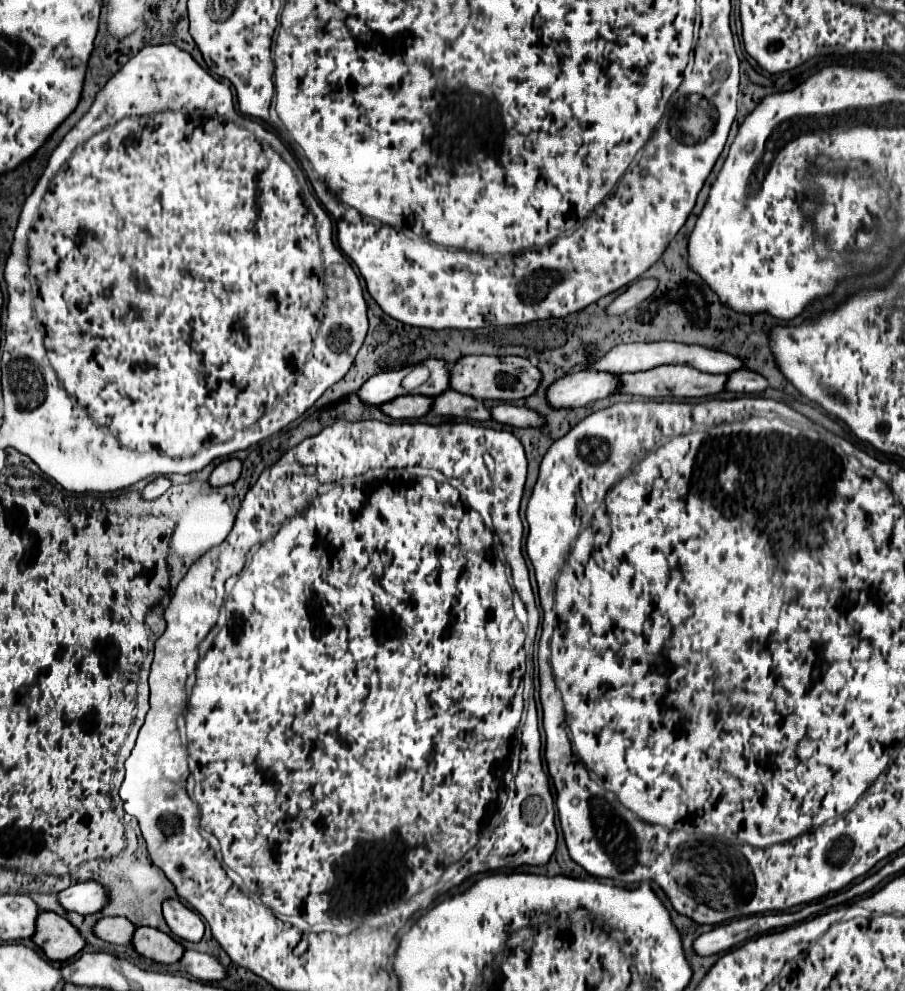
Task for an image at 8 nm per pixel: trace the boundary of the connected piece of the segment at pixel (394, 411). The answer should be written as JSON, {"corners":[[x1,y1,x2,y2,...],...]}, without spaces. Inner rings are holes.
{"corners":[[399,396,387,404,383,404,383,412,391,418,397,420,407,420,407,418,421,418,431,412,433,398,427,396]]}

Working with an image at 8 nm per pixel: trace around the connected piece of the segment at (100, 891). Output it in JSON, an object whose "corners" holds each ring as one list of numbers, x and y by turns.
{"corners":[[85,880,59,892,57,898,65,910,87,916,97,914,103,910,103,906,107,906,107,888,101,882]]}

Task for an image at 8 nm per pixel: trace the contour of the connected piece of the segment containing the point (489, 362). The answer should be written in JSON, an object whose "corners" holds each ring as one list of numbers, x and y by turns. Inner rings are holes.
{"corners":[[465,356,451,368,451,388,477,400,519,400,537,392,543,374,521,356]]}

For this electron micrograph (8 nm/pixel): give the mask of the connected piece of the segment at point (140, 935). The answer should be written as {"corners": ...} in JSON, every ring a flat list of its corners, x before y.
{"corners":[[137,928,133,936,133,946,139,954,161,964,179,962,185,952,185,948,177,944,169,934,159,932,155,928]]}

